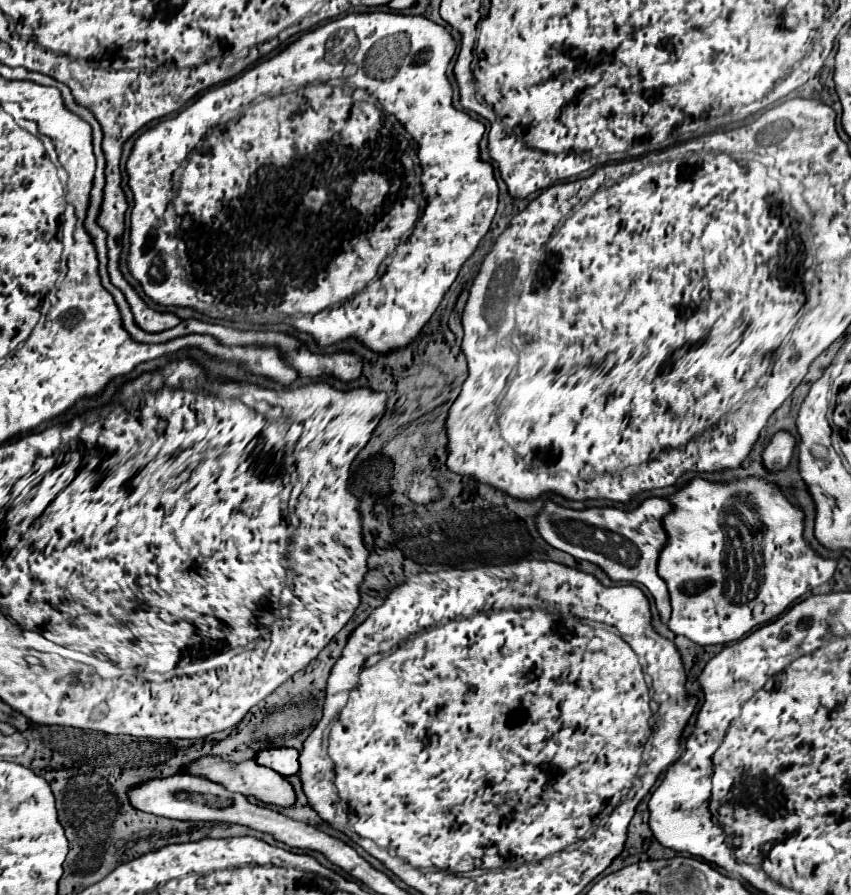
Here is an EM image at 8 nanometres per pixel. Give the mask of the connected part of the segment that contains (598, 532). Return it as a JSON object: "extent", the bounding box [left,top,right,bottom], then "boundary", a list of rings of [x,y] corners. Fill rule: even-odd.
{"extent":[537,498,673,624],"boundary":[[[649,498],[635,510],[619,508],[587,508],[567,510],[553,502],[547,502],[537,516],[539,534],[547,544],[563,550],[579,560],[597,564],[613,582],[637,582],[643,584],[657,602],[661,622],[667,624],[671,616],[669,592],[661,576],[657,576],[657,560],[667,544],[667,532],[663,518],[673,510],[673,504],[665,498]]]}

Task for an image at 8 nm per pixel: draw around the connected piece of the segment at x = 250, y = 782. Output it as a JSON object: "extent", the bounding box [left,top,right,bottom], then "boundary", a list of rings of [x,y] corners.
{"extent":[187,756,297,808],"boundary":[[[205,756],[205,758],[199,758],[197,762],[189,764],[187,766],[187,772],[189,774],[195,774],[195,776],[199,774],[199,776],[209,778],[213,782],[219,782],[219,784],[223,784],[231,792],[239,792],[243,796],[255,796],[259,802],[263,802],[267,806],[289,808],[297,800],[293,786],[285,778],[281,778],[281,774],[277,774],[277,772],[265,768],[265,766],[259,766],[257,762],[243,762],[241,766],[229,766],[229,762],[221,762],[221,758]]]}

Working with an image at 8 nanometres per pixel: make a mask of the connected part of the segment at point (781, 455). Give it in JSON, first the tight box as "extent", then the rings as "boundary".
{"extent":[763,432,795,472],"boundary":[[[787,432],[775,434],[763,452],[763,466],[769,472],[781,472],[783,468],[787,468],[793,456],[793,448],[795,448],[793,436],[789,436]]]}

